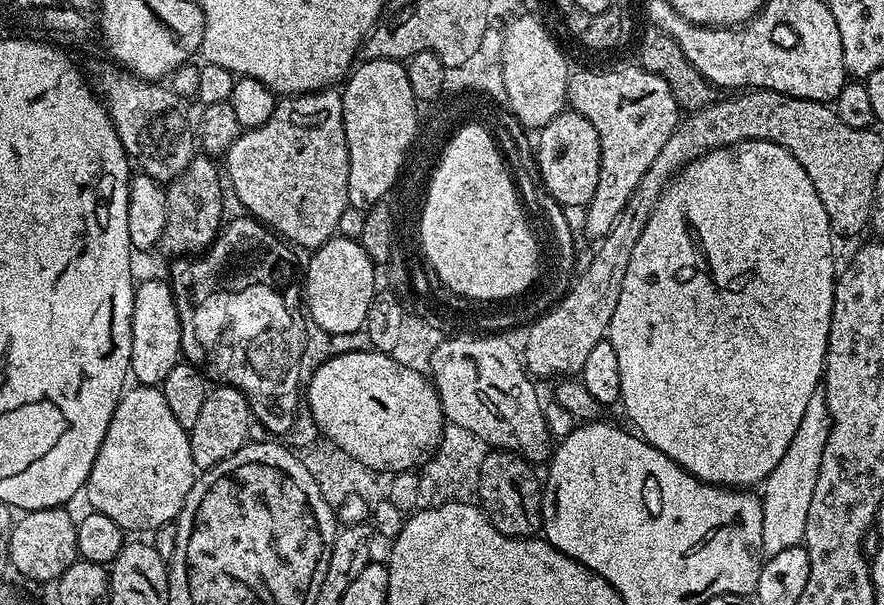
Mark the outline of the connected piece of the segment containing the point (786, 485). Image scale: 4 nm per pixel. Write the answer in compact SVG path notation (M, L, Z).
M823 391L810 394L806 410L808 412L802 414L802 422L798 422L798 430L794 430L792 444L786 446L784 460L770 470L762 485L760 505L765 557L778 554L778 550L790 550L790 546L800 544L804 539L806 514L810 514L810 498L814 498L814 485L818 482L818 470L822 466L822 450L826 450L826 438L830 438L832 433L828 400Z

